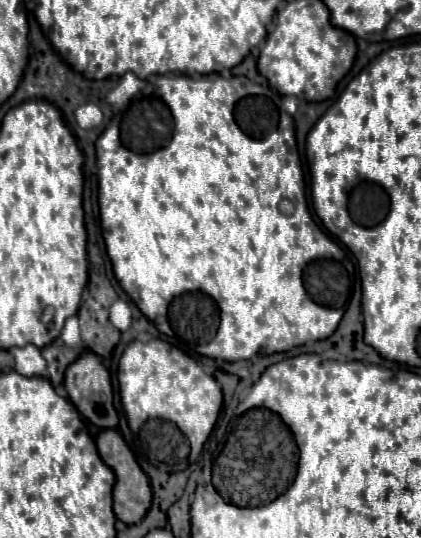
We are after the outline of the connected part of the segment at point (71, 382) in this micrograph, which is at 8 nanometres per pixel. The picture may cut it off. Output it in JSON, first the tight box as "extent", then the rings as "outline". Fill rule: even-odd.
{"extent":[63,353,119,429],"outline":[[[83,353],[73,365],[69,365],[65,371],[63,387],[65,387],[69,401],[75,405],[75,409],[81,413],[83,419],[91,421],[93,425],[97,425],[101,429],[113,429],[117,425],[119,417],[113,407],[113,391],[111,391],[109,371],[103,367],[103,363],[97,355]]]}

